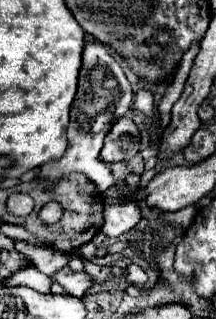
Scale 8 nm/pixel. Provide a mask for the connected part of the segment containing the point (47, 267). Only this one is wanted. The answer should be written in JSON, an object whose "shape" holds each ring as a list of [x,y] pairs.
{"shape":[[[17,241],[16,249],[31,258],[33,265],[42,273],[52,278],[55,272],[67,266],[70,258],[75,255],[82,259],[78,251],[63,253],[47,247],[36,247],[25,241]]]}

